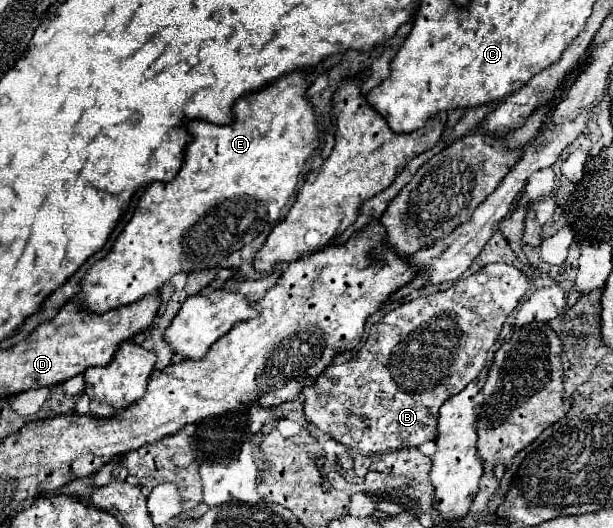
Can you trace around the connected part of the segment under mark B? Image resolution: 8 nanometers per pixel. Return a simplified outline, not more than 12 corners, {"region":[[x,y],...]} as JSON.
{"region":[[488,264],[404,302],[302,388],[362,454],[436,440],[532,278]]}

